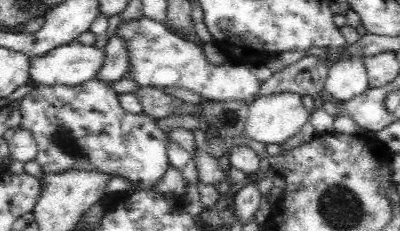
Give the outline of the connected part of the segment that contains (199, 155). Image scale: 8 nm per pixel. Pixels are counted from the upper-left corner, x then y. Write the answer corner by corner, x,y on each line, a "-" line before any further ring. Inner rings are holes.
202,129
191,131
195,136
195,157
192,159
197,172
197,185
214,185
219,181
224,181
225,175
219,162
214,157
204,151
206,145
206,134

